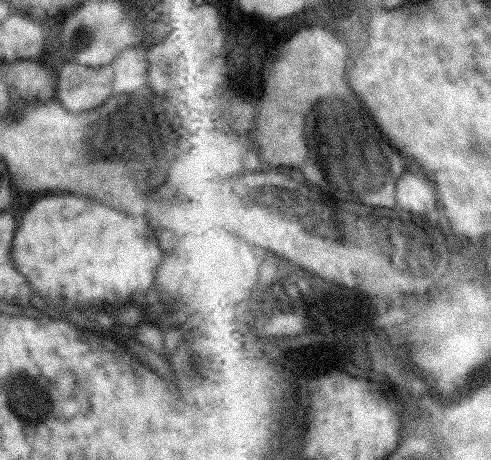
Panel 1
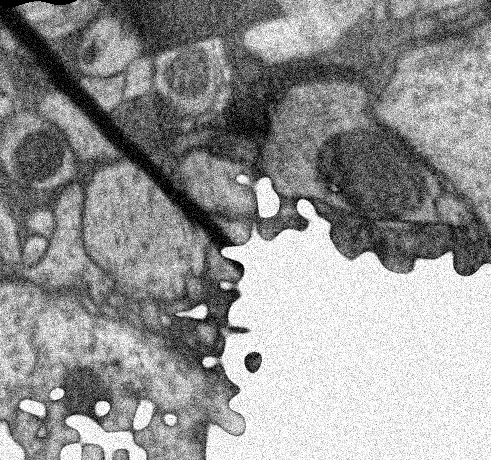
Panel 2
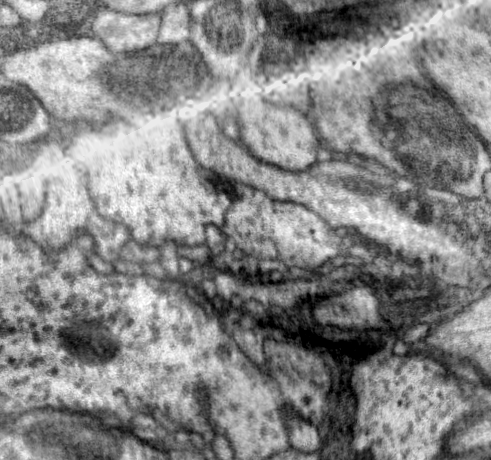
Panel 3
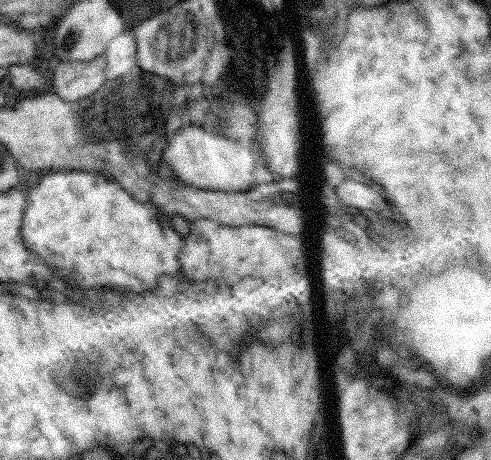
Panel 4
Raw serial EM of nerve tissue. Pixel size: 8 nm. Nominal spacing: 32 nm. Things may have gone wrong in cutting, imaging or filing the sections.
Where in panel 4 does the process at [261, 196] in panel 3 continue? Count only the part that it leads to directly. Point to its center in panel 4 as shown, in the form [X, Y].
[234, 252]

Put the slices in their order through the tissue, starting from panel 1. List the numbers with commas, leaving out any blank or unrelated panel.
1, 4, 2, 3

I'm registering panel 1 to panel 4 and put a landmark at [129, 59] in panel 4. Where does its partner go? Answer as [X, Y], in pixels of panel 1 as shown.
[138, 78]

